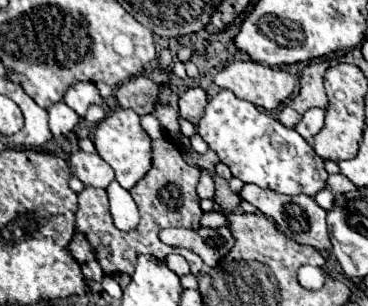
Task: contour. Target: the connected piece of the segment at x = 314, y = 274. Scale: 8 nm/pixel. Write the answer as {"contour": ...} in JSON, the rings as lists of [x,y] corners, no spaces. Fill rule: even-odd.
{"contour":[[[304,265],[298,269],[298,281],[306,289],[320,289],[324,285],[324,273],[318,267]]]}

